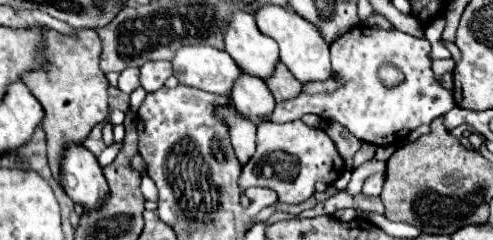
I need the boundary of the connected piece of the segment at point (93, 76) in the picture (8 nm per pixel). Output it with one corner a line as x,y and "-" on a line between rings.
92,28
78,30
76,36
62,36
56,30
44,32
46,58
50,68
28,72
22,82
44,108
42,128
48,140
48,160
54,180
60,182
62,154
70,144
82,144
90,130
108,116
108,78
100,70
100,38

